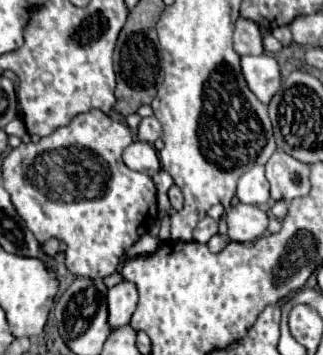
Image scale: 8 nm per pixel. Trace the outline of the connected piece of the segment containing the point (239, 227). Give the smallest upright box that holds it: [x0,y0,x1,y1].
[225,204,267,242]

